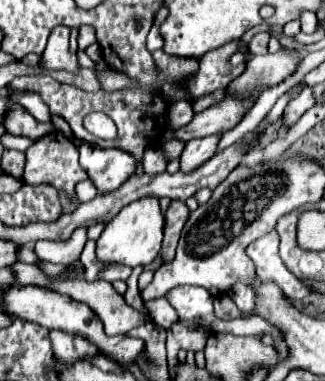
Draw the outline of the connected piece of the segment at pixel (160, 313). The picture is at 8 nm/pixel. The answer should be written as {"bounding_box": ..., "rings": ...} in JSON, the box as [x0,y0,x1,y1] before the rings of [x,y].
{"bounding_box":[144,298,178,330],"rings":[[[156,298],[156,300],[150,300],[150,302],[144,302],[144,306],[148,308],[148,314],[154,320],[154,324],[160,326],[160,328],[168,330],[178,320],[176,310],[168,304],[166,298]]]}

